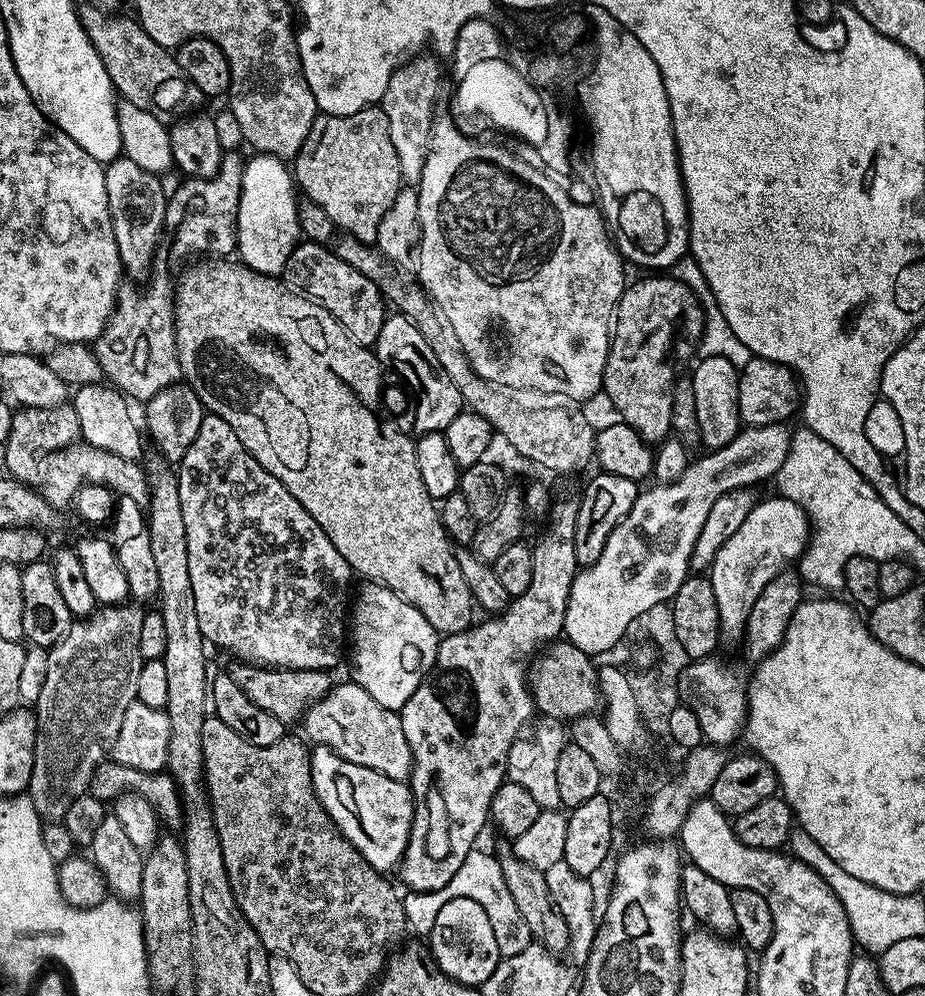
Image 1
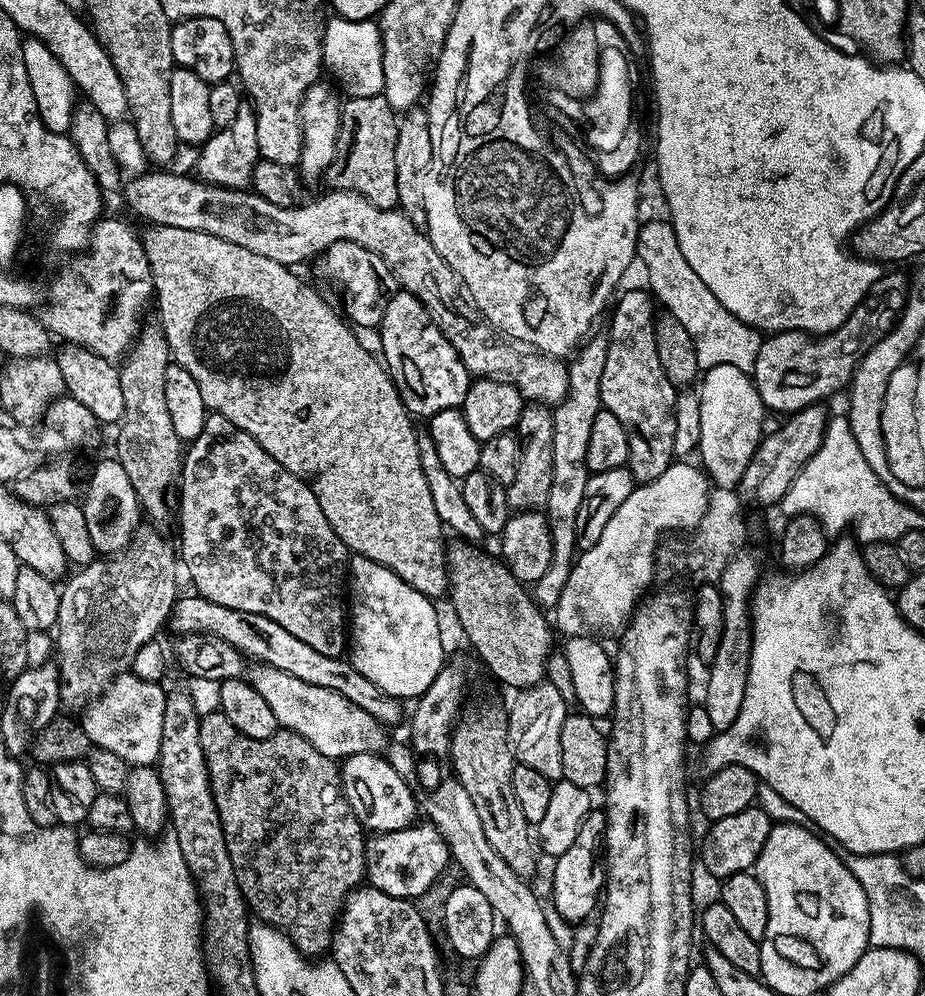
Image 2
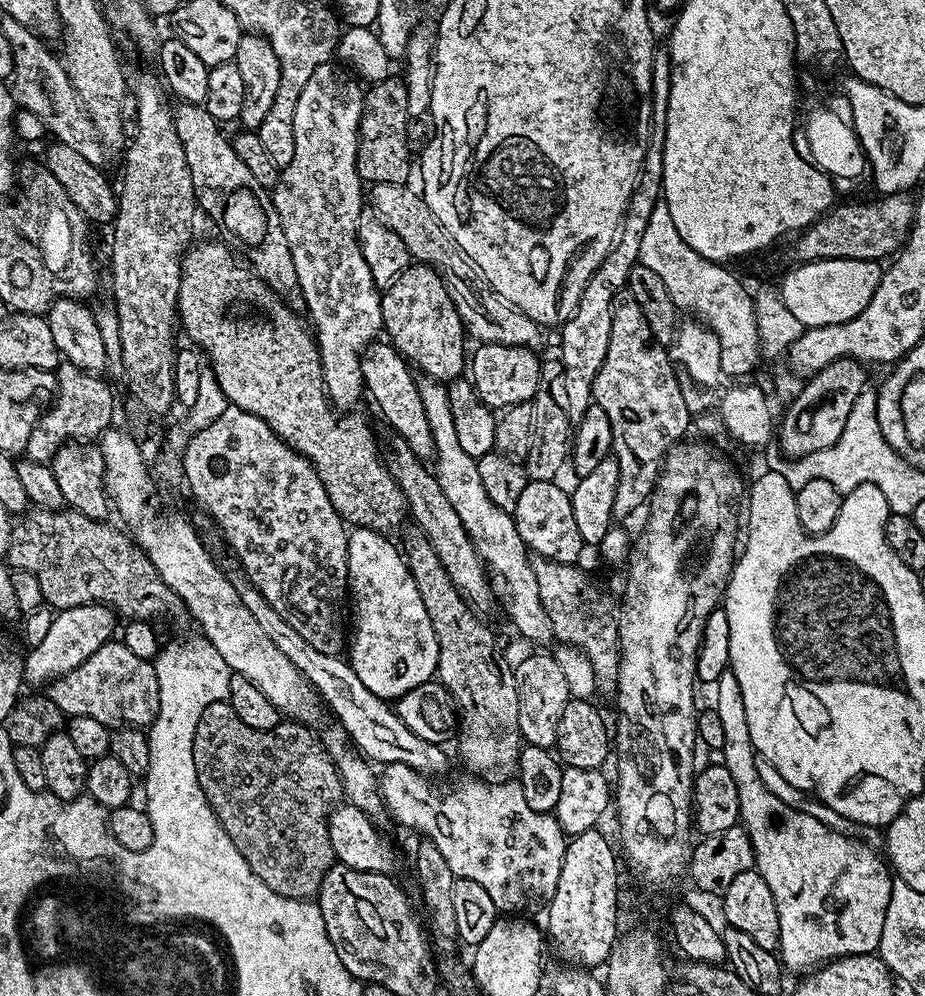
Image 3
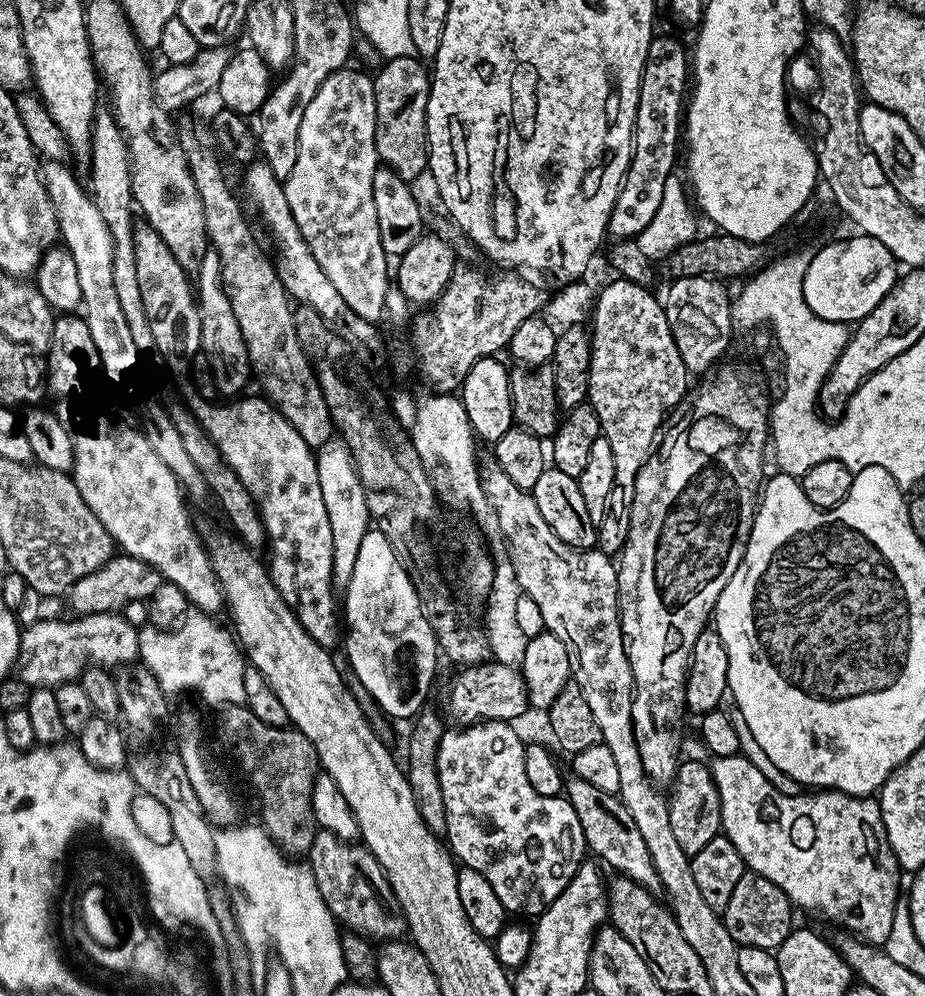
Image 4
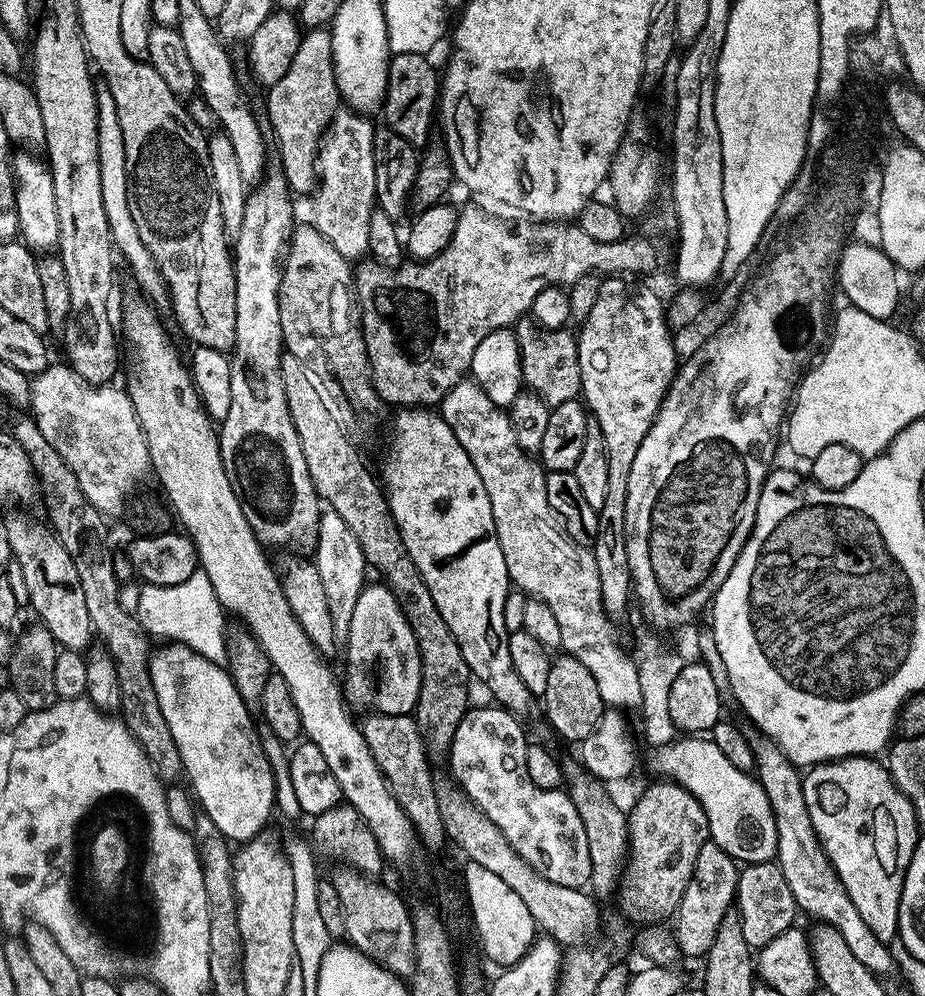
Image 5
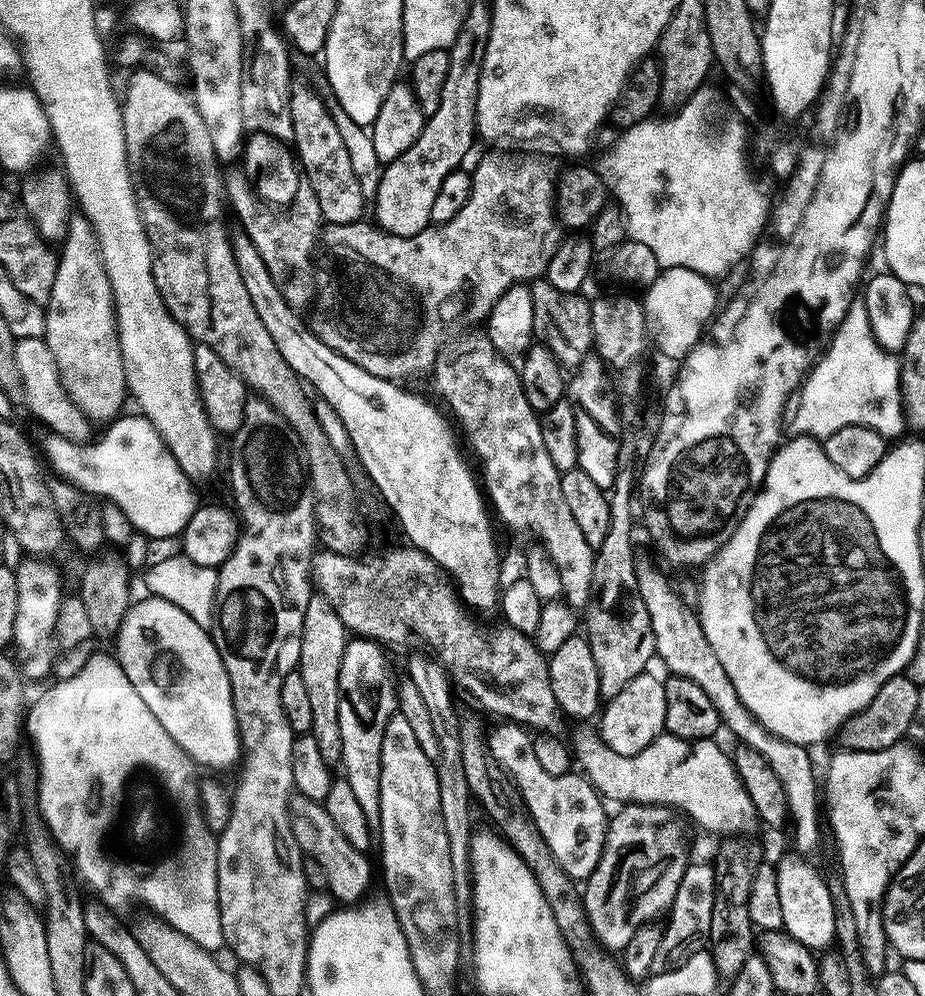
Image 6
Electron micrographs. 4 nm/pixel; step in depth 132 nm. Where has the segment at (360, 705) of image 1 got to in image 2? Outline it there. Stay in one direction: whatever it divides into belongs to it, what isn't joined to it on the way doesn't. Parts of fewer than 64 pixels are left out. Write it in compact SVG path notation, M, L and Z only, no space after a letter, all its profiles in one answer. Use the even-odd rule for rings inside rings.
M259 662L251 665L250 683L254 690L258 690L258 694L262 694L262 698L266 698L266 703L270 705L270 710L274 710L274 718L278 718L281 729L302 734L302 738L306 738L306 742L310 742L314 750L322 750L322 754L326 754L331 760L339 761L359 752L379 753L385 747L385 729L379 721L334 690L312 686L310 682L302 682L302 678L286 674L286 670L278 670Z

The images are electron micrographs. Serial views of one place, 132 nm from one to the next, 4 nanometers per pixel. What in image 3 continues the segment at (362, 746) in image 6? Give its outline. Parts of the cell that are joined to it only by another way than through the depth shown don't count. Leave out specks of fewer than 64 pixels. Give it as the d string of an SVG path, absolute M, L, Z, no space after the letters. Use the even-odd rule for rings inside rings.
M353 527L348 534L350 604L356 607L356 637L350 640L350 663L370 694L379 700L394 702L406 694L406 690L414 690L414 686L422 686L436 676L438 638L434 626L430 626L430 614L426 614L426 606L422 606L422 594L418 594L418 586L414 586L407 559L401 549L388 540L391 539L385 533L369 528Z

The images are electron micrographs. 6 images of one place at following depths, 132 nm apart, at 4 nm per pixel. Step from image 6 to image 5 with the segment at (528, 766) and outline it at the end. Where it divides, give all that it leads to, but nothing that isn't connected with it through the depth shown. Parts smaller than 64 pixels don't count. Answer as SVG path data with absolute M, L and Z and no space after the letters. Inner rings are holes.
M499 706L492 708L469 707L468 713L458 722L458 730L454 730L454 738L450 749L452 756L451 779L463 789L465 795L483 811L498 830L505 835L510 844L522 857L542 876L558 886L583 889L592 878L590 850L586 842L586 830L582 826L582 818L578 818L578 810L568 797L567 791L547 792L534 782L530 782L530 774L526 774L526 750L530 743L526 728L512 713Z

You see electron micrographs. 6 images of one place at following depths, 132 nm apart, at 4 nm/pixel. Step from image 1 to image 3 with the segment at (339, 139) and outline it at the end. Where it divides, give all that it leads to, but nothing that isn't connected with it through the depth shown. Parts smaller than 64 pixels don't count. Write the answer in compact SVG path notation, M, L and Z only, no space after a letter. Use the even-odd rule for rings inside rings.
M400 78L377 80L364 93L360 144L357 146L357 172L369 185L404 184L408 180L408 152L410 153L410 145L404 81Z

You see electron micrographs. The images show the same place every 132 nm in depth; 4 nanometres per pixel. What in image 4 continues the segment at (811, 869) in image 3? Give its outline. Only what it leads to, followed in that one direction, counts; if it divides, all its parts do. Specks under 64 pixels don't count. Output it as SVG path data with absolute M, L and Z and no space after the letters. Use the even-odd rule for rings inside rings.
M742 754L717 756L711 761L710 767L714 782L718 786L718 794L720 795L719 803L722 806L722 822L719 827L722 829L723 835L728 836L730 842L734 842L734 850L738 850L738 854L742 854L745 865L751 871L770 878L770 882L774 882L774 886L781 888L788 896L788 901L797 909L805 908L808 912L821 912L826 919L833 920L836 926L851 932L853 936L860 937L861 940L867 940L869 944L882 946L886 942L886 938L890 938L890 926L894 926L896 902L902 896L902 888L900 892L902 869L896 863L892 847L890 847L886 838L886 826L882 822L879 799L861 799L859 796L851 796L845 792L834 792L831 790L816 790L808 794L812 796L807 796L807 794L787 796L787 794L775 788L766 778L766 774L762 774L762 770L758 770L758 766L754 766L754 762L750 762Z

